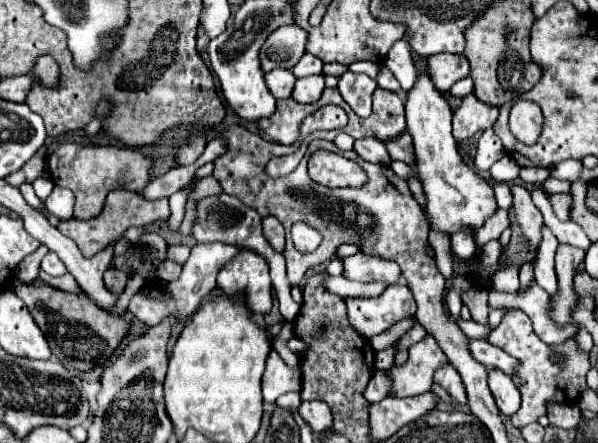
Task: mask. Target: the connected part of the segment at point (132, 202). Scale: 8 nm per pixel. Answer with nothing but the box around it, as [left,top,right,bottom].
[59,189,169,257]

